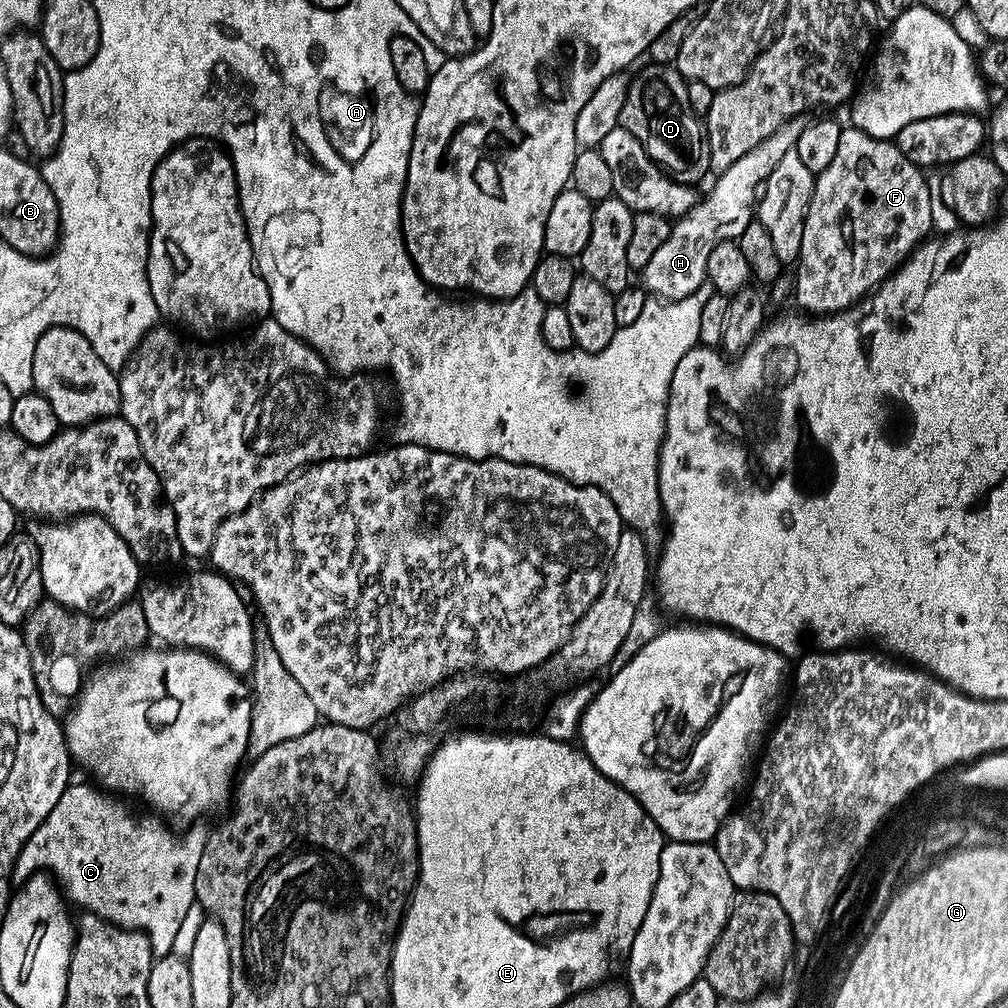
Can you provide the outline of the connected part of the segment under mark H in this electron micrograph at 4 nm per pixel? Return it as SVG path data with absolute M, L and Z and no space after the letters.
M797 118L774 130L774 134L766 138L766 142L754 146L750 154L742 154L742 158L738 158L738 162L734 162L730 170L719 173L708 196L701 195L696 205L673 223L670 238L662 242L661 248L650 257L650 262L646 262L642 269L643 287L653 297L661 300L681 300L694 294L705 284L710 254L722 242L739 241L742 230L750 226L758 208L755 198L758 183L768 179L774 166L778 166L778 161L782 159L782 154L795 149L798 134L802 134L804 126L805 121Z

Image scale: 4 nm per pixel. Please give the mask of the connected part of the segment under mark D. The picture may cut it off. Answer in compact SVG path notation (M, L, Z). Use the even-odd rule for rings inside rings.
M649 63L647 67L636 77L631 77L620 111L619 127L636 135L644 144L649 158L672 179L699 185L699 180L710 172L710 146L701 117L690 106L688 81L672 64Z

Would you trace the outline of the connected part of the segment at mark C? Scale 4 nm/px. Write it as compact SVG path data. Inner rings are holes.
M69 783L46 820L23 844L12 869L12 880L21 884L37 872L48 871L73 905L76 903L82 906L81 909L95 912L103 920L120 928L146 933L153 957L171 955L177 931L191 904L195 902L195 875L209 829L204 823L196 822L187 827L190 829L184 834L176 834L159 815L138 816L120 802L119 797L102 791L91 783L76 783Z

